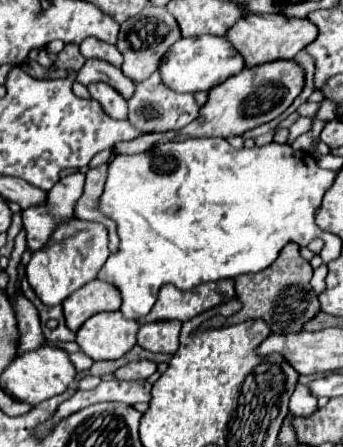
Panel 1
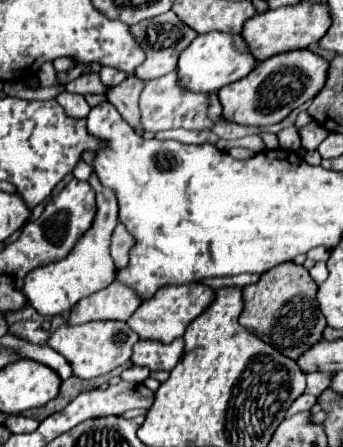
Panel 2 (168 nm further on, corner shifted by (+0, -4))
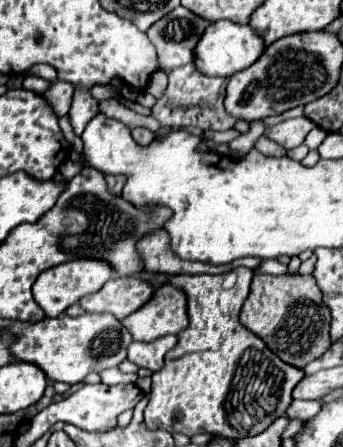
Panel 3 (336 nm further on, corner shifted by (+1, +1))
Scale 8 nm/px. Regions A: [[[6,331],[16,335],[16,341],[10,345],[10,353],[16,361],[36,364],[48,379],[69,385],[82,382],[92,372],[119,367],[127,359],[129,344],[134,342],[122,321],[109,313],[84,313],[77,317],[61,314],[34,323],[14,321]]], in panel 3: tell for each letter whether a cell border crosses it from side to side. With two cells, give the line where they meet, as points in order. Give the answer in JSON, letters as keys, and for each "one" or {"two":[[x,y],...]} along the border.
{"A":"one"}

